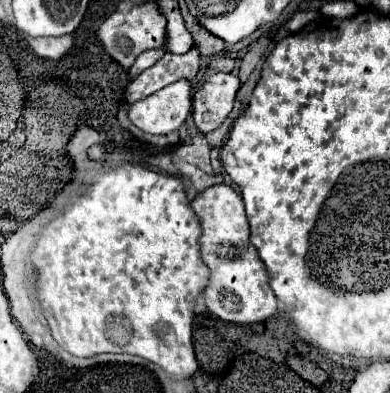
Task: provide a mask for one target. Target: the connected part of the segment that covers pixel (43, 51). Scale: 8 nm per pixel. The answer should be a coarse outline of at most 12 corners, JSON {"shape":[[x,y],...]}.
{"shape":[[27,37],[43,59],[61,59],[73,37]]}

